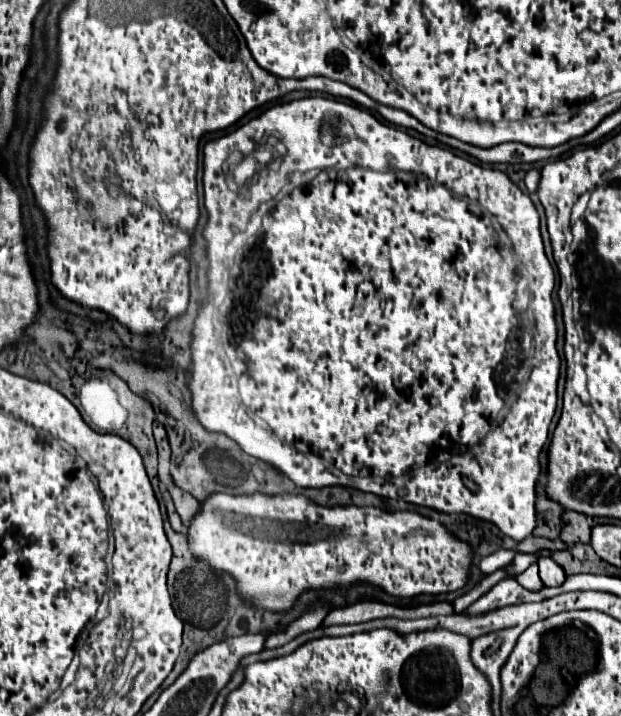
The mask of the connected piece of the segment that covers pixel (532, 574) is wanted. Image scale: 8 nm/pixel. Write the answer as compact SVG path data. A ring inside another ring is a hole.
M536 564L528 566L522 574L516 576L516 580L518 580L518 584L522 584L526 590L532 590L532 592L538 592L538 590L544 588L544 582L542 582L542 578L538 574L538 566Z

